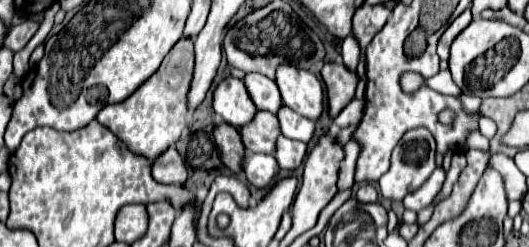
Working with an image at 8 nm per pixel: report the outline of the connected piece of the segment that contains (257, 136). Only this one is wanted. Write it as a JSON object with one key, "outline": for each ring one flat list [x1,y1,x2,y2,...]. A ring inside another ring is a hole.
{"outline":[[259,111,253,125,245,125,245,129,239,129,241,137,245,141,245,149,251,153,265,153,273,155,277,149,277,137,281,135,281,127,277,121,277,115]]}

